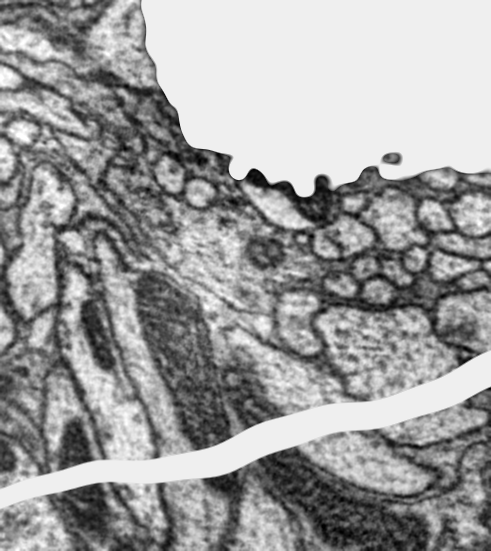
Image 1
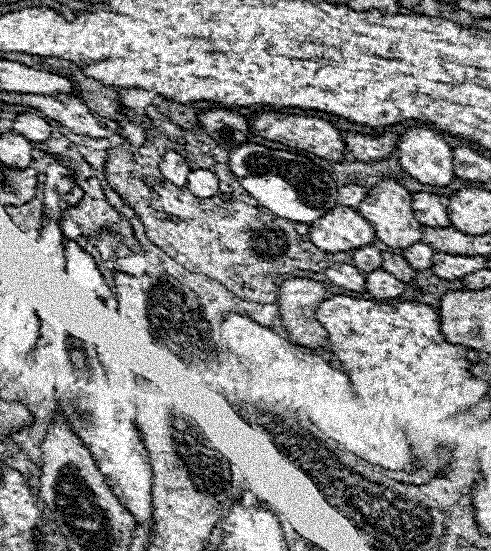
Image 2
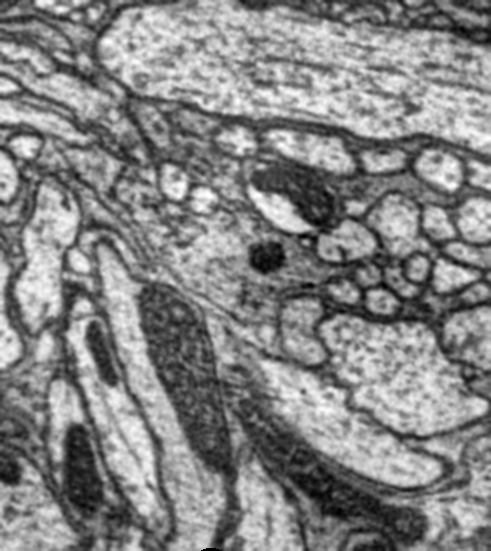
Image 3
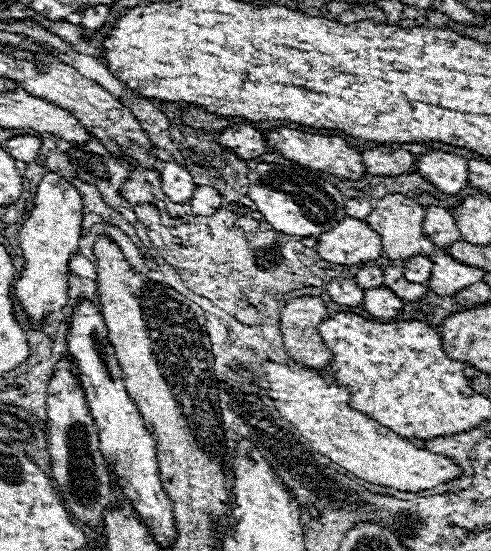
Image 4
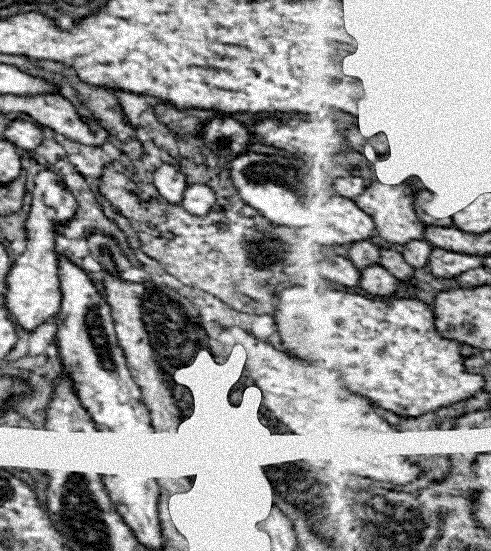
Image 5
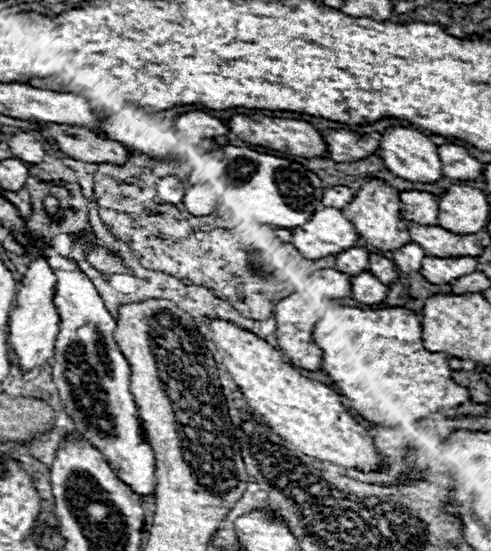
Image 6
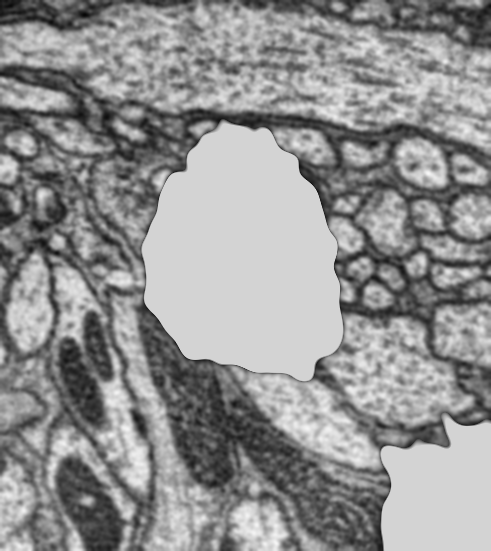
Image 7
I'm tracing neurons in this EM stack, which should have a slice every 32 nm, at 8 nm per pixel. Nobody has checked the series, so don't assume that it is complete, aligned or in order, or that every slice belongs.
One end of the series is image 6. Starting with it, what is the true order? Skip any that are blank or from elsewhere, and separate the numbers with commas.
6, 7, 2, 5, 1, 3, 4

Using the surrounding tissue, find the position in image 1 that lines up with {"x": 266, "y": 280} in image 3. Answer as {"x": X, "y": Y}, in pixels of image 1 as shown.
{"x": 265, "y": 275}

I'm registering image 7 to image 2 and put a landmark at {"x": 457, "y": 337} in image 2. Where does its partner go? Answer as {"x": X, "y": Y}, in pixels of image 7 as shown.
{"x": 449, "y": 352}

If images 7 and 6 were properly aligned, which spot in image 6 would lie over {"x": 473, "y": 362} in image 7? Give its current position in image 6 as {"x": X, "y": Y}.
{"x": 466, "y": 356}

